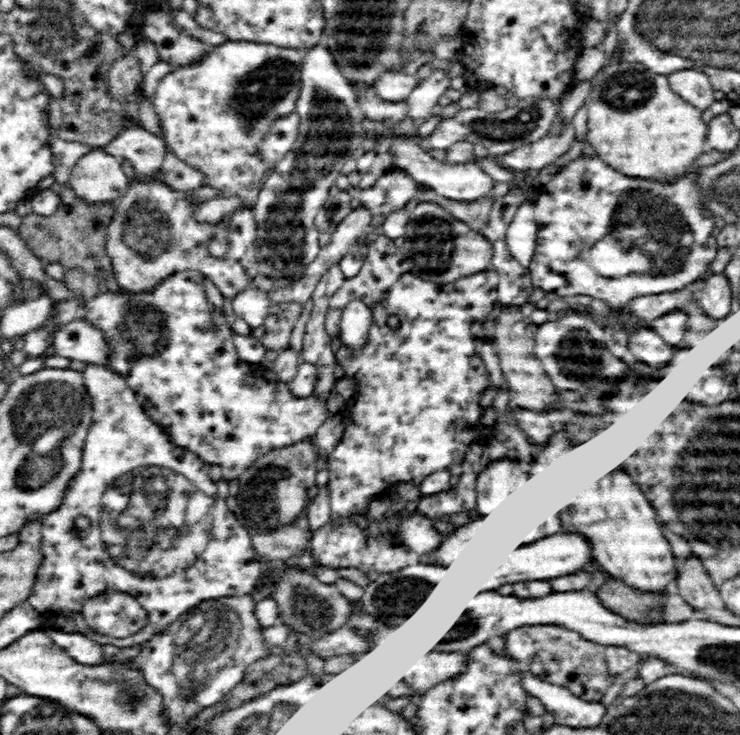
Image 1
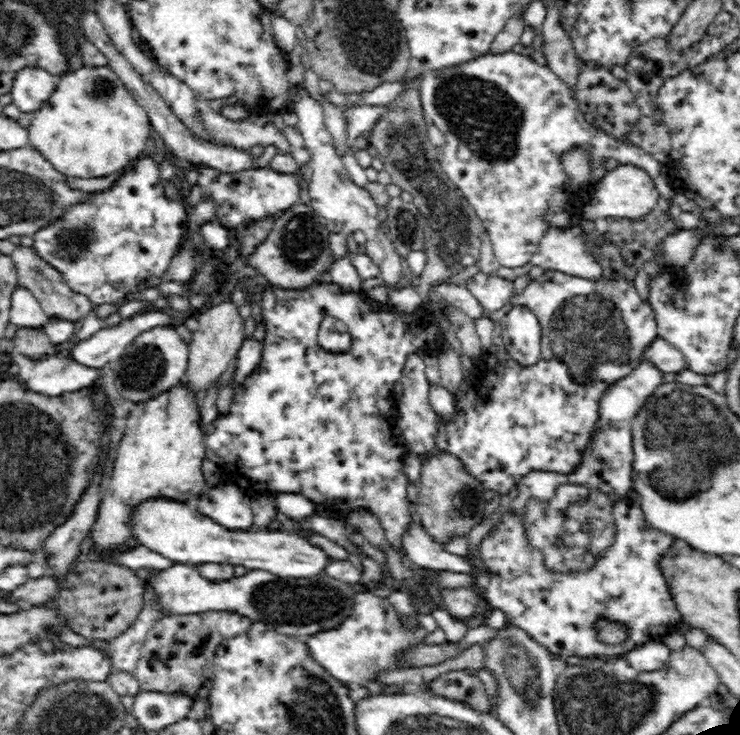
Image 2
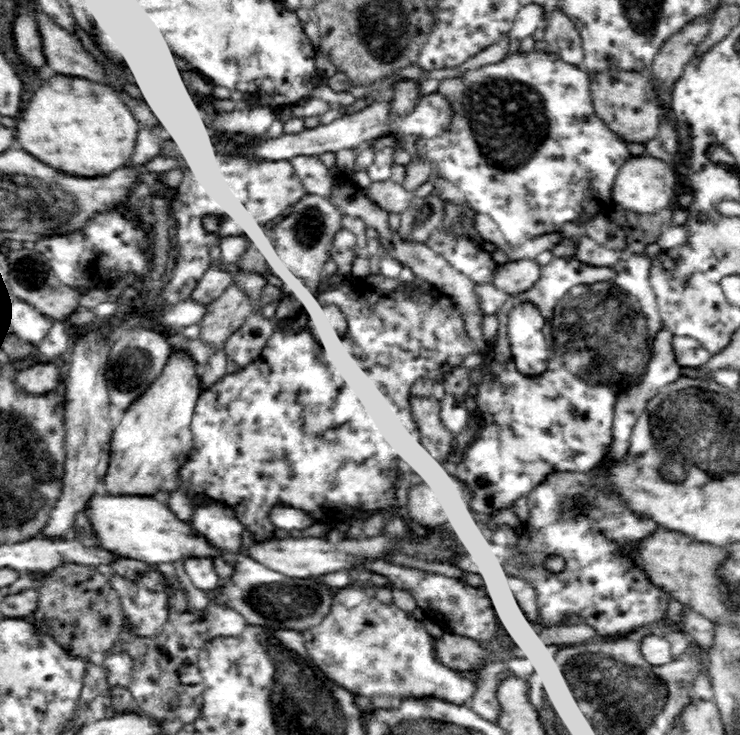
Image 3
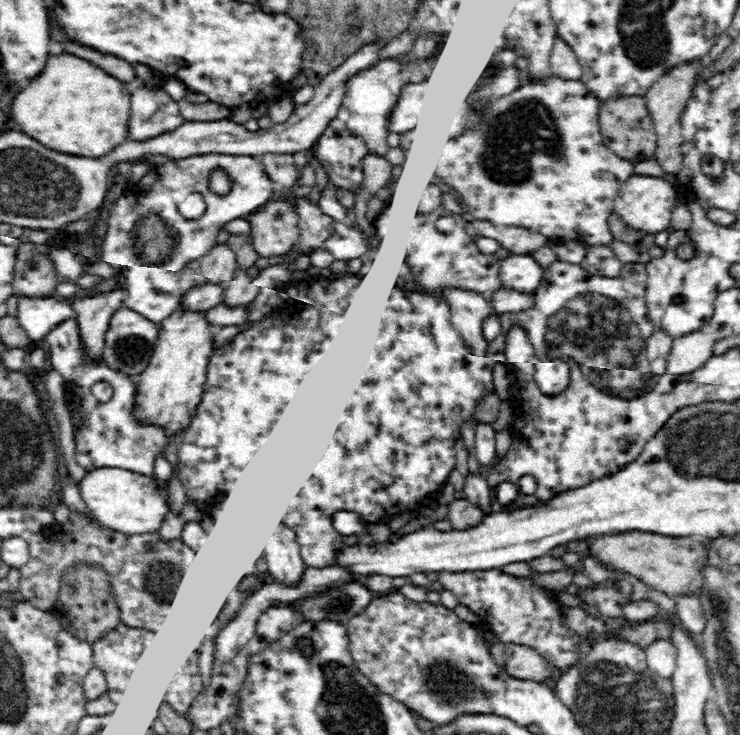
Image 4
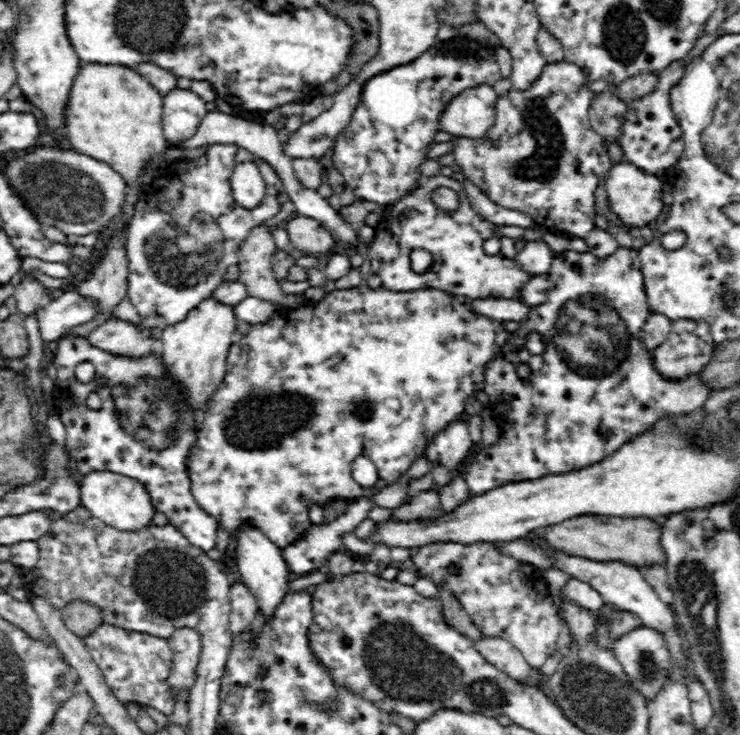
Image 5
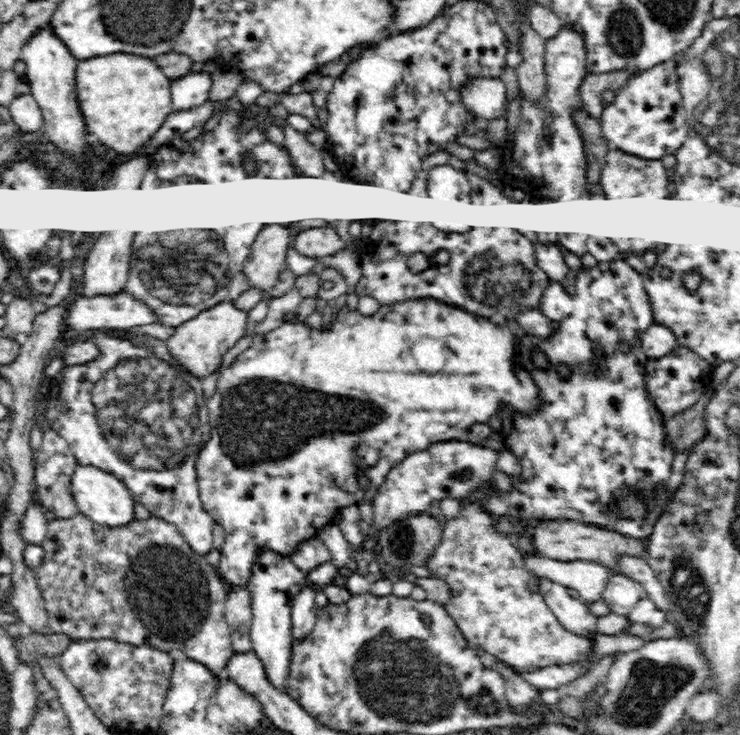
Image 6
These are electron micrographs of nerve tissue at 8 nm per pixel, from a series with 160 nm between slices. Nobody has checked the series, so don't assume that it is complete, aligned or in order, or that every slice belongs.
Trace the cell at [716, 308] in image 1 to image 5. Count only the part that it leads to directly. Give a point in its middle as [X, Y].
[56, 317]

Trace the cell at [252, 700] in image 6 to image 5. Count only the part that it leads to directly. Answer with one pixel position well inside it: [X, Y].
[186, 644]

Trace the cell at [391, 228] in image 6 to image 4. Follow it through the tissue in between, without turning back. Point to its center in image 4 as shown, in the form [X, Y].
[438, 261]

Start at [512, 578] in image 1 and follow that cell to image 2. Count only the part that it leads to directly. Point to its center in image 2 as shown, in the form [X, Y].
[179, 531]

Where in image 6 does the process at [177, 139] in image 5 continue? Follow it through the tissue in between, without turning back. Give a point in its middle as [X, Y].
[190, 91]

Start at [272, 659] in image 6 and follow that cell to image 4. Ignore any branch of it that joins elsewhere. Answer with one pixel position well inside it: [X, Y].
[280, 543]

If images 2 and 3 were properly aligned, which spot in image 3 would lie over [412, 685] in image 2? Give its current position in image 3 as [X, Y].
[403, 690]

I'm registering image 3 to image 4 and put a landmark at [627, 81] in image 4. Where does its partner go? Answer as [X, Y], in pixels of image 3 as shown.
[624, 60]

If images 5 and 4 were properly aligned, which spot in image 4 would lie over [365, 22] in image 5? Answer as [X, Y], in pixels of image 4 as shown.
[341, 15]

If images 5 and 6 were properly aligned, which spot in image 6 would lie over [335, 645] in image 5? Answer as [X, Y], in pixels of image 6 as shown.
[335, 671]

